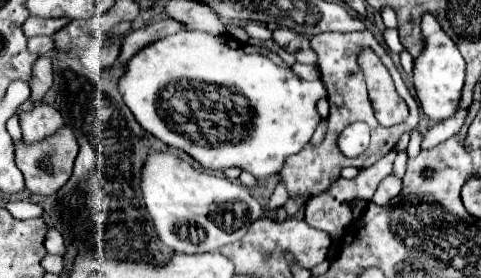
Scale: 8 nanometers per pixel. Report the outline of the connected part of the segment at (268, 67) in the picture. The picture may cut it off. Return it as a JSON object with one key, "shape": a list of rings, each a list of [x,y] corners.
{"shape":[[[178,31],[174,35],[168,35],[148,47],[144,47],[142,51],[138,51],[132,61],[128,63],[128,69],[126,73],[122,75],[120,83],[118,83],[118,89],[126,101],[126,105],[130,107],[130,111],[134,113],[136,121],[148,131],[152,133],[154,137],[158,137],[162,143],[174,147],[174,149],[180,149],[184,153],[188,153],[190,157],[194,157],[204,169],[210,169],[210,171],[224,171],[228,167],[236,167],[240,171],[248,171],[252,173],[256,179],[270,179],[270,177],[276,177],[282,167],[284,167],[284,161],[286,157],[302,151],[302,147],[310,141],[316,125],[320,123],[320,115],[316,111],[316,103],[318,99],[326,97],[326,87],[324,83],[318,79],[318,81],[304,81],[300,79],[292,67],[280,67],[276,63],[272,63],[266,55],[260,55],[260,53],[246,53],[244,47],[232,39],[230,35],[206,35],[202,31]]]}

